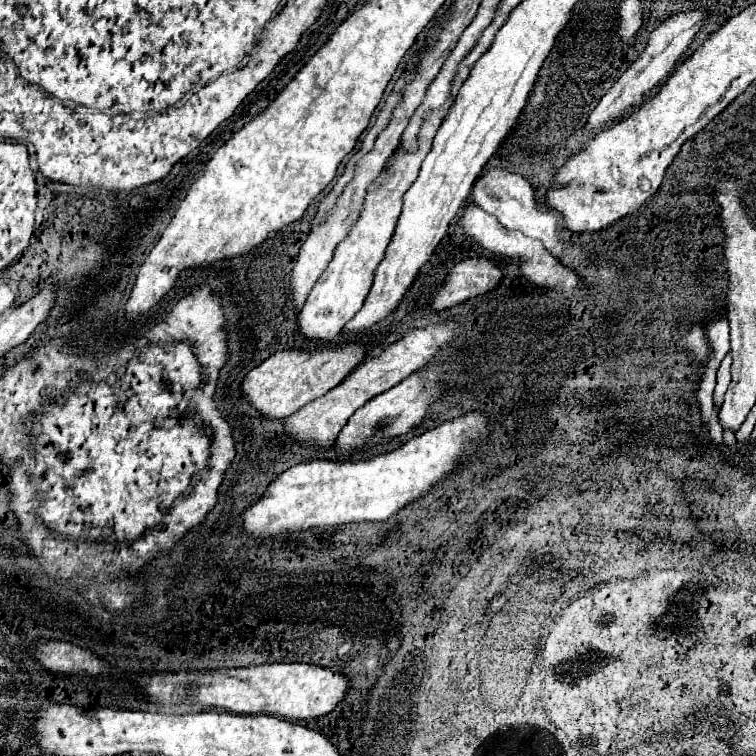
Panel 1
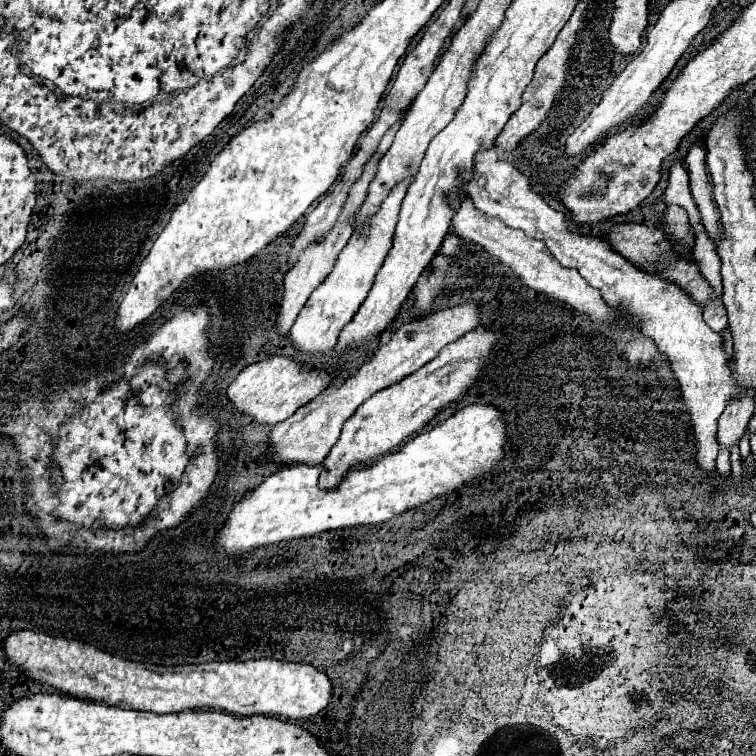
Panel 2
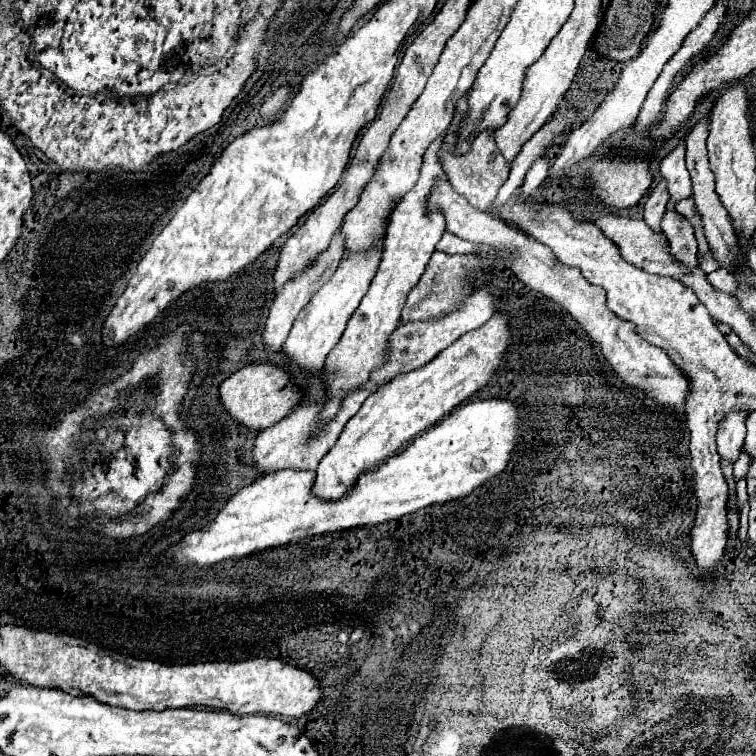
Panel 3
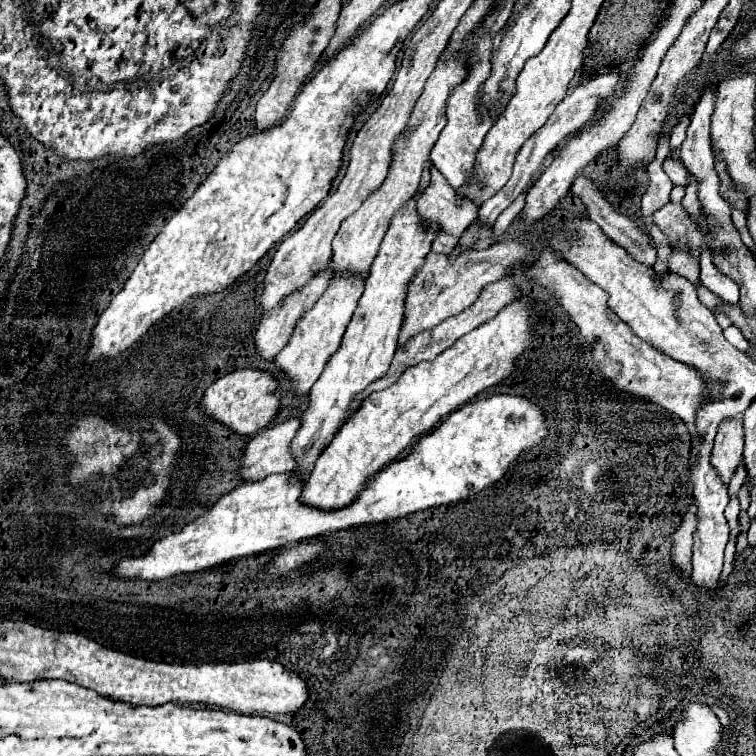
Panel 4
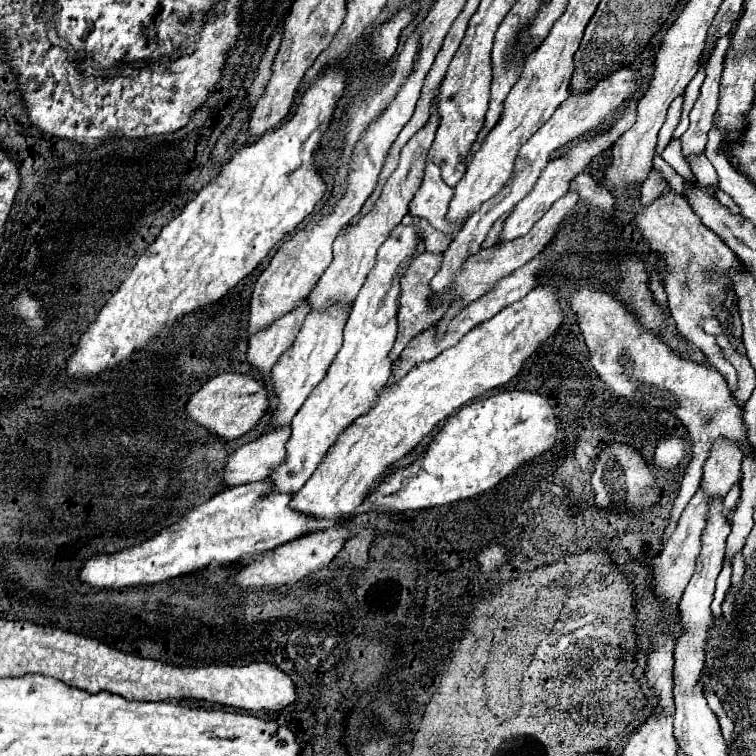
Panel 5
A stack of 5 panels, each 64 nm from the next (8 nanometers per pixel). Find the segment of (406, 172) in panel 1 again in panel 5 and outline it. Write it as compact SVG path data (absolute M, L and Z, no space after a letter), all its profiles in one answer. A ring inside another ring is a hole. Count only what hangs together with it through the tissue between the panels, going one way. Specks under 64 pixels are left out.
M348 304L348 308L324 308L324 312L310 312L306 316L304 324L300 326L300 332L296 334L292 348L288 348L288 352L284 352L284 356L280 356L280 360L276 362L276 368L272 368L272 384L280 398L278 410L270 422L272 428L290 426L292 418L302 408L312 388L324 378L328 366L332 364L334 356L340 350L342 330L344 330L350 310L352 310L352 304Z

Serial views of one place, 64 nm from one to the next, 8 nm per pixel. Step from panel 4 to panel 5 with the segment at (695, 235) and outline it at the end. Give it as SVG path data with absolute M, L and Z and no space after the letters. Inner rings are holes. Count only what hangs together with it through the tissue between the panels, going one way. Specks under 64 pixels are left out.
M672 192L654 200L650 206L644 206L640 210L640 214L636 216L636 226L640 228L640 232L644 234L644 238L650 240L650 246L658 252L666 256L666 292L668 292L668 306L672 312L672 318L676 322L676 328L682 332L682 336L696 348L700 348L710 366L714 366L718 372L722 372L722 376L726 378L730 390L736 388L736 370L734 366L722 356L722 350L716 344L716 336L708 336L702 330L702 320L706 318L714 318L712 306L714 304L724 304L724 292L726 288L732 286L726 270L730 268L740 268L738 258L734 256L734 252L720 242L720 238L708 230L700 218L694 214L692 206L688 204L688 200L684 196L674 196ZM710 270L712 278L710 282L704 280L704 272Z

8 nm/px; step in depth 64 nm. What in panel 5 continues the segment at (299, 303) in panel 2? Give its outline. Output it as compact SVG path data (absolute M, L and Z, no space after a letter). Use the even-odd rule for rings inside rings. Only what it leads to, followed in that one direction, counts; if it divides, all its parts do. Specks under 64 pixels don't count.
M308 296L288 312L288 316L282 316L280 320L274 320L264 332L256 332L256 336L250 338L248 348L248 362L258 374L266 374L272 370L276 360L284 350L288 350L294 342L294 336L304 322L308 314Z

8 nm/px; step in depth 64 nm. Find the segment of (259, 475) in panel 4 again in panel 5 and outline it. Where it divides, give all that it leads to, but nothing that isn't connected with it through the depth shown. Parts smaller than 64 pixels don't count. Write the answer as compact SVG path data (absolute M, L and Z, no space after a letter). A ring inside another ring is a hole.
M290 426L270 430L260 438L240 446L226 462L224 484L240 486L268 478L268 474L286 460L284 446L290 438L290 432Z

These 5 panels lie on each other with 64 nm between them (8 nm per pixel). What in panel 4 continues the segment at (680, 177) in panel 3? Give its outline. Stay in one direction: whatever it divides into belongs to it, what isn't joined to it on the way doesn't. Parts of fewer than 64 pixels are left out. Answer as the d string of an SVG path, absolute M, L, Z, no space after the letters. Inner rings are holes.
M684 116L684 120L676 126L676 130L672 132L672 136L670 136L670 150L680 150L680 146L682 146L682 142L684 142L684 136L686 136L686 128L688 128L688 120L690 116ZM666 156L664 164L662 164L664 172L668 174L668 178L672 180L674 186L688 186L688 170L686 166L682 164L680 158L672 158L672 156Z

